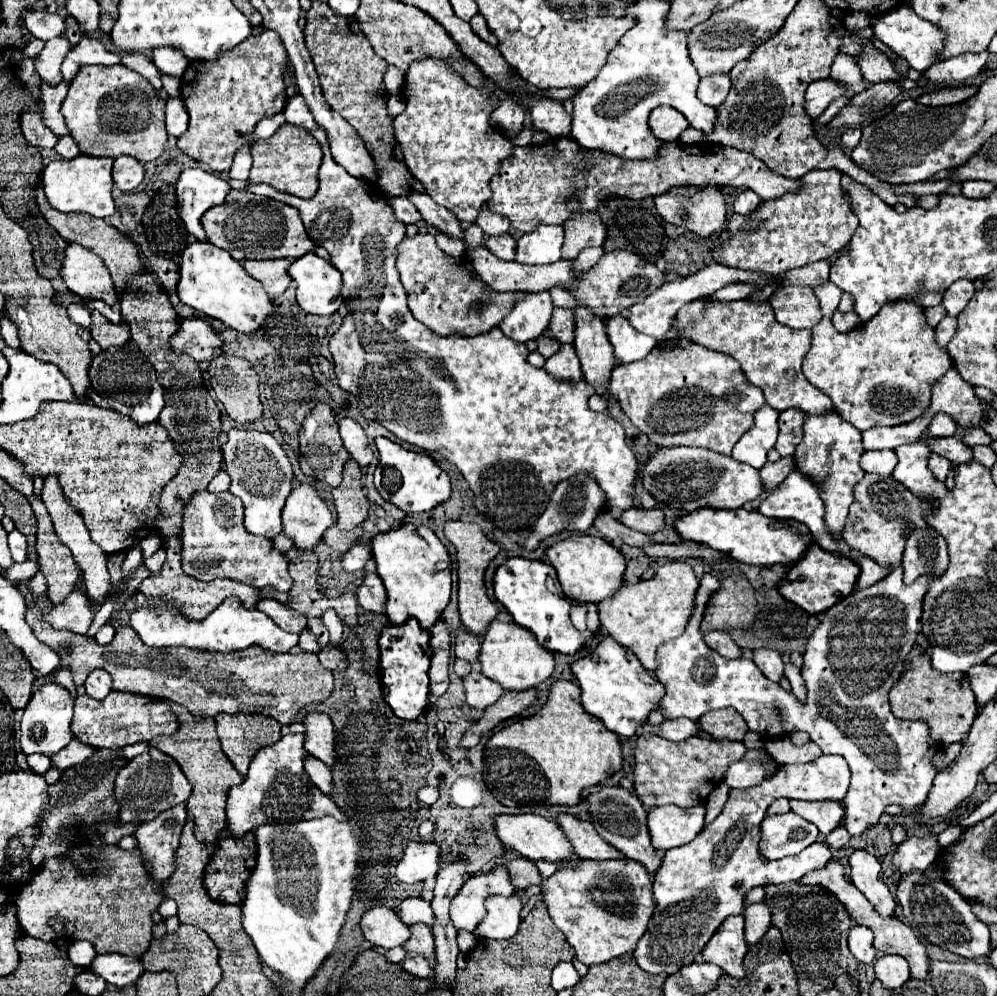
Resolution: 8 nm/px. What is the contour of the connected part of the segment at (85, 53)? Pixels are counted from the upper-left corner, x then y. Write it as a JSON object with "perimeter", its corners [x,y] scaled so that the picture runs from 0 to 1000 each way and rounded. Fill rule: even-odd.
{"perimeter":[[[86,36],[64,58],[64,62],[62,62],[62,74],[64,74],[64,80],[70,82],[80,72],[80,68],[84,68],[86,64],[112,66],[112,64],[118,64],[118,62],[120,62],[120,56],[116,52],[110,52],[98,38]]]}

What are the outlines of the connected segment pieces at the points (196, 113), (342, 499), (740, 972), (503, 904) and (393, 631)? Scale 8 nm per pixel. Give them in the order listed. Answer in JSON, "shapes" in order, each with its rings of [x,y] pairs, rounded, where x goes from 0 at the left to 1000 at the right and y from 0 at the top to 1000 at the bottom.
{"shapes":[[[[265,30],[257,36],[249,36],[245,42],[237,44],[233,50],[219,54],[217,62],[191,62],[189,70],[183,76],[183,100],[191,114],[191,127],[185,137],[179,139],[179,149],[193,157],[199,163],[205,163],[215,173],[231,171],[237,153],[249,145],[251,135],[255,133],[257,124],[267,118],[275,116],[285,110],[287,106],[287,84],[285,84],[285,66],[289,62],[287,50],[283,42],[277,38],[277,32]]],[[[351,462],[345,468],[345,482],[343,482],[341,490],[337,490],[333,494],[337,514],[339,514],[337,528],[341,532],[353,532],[353,530],[361,528],[369,518],[371,504],[363,494],[361,480],[363,480],[361,468],[355,462]]],[[[746,919],[730,921],[720,936],[712,942],[704,960],[708,966],[714,966],[726,974],[726,978],[734,982],[746,982],[748,974],[744,970],[748,960],[748,944],[746,944]]],[[[514,898],[512,902],[491,900],[487,904],[487,912],[489,912],[489,918],[475,934],[475,940],[495,942],[495,944],[514,942],[522,928],[522,916],[524,916],[522,900],[518,898]]],[[[411,620],[405,629],[387,629],[379,643],[381,649],[381,683],[385,703],[393,709],[395,717],[403,723],[419,723],[429,711],[431,699],[431,683],[429,671],[433,661],[431,651],[431,635],[421,631],[419,622]]]]}

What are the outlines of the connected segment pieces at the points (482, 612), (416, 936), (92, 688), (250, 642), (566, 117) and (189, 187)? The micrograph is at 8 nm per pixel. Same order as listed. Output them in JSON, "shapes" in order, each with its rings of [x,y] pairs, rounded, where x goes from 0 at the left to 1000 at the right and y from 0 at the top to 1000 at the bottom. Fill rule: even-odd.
{"shapes":[[[[451,522],[445,526],[445,536],[457,548],[457,554],[459,554],[459,610],[461,610],[463,627],[469,631],[469,635],[473,635],[477,639],[485,639],[491,624],[499,616],[499,608],[487,598],[485,574],[487,574],[489,566],[499,558],[502,550],[499,550],[499,546],[491,544],[483,536],[479,526],[473,526],[473,524]]],[[[415,928],[415,930],[411,930],[411,934],[413,934],[413,940],[405,948],[405,952],[409,956],[409,962],[423,958],[423,960],[427,960],[431,964],[431,968],[437,968],[433,934],[429,930],[425,930],[425,928]]],[[[94,673],[86,685],[84,685],[84,691],[86,691],[86,697],[96,701],[96,703],[104,703],[108,699],[108,695],[112,693],[112,681],[108,675],[104,673]]],[[[162,600],[164,608],[142,608],[130,618],[130,629],[138,635],[138,639],[148,649],[201,649],[211,655],[235,655],[245,653],[249,649],[263,649],[271,655],[289,655],[299,647],[299,637],[285,635],[279,631],[265,614],[247,612],[237,600],[227,600],[207,622],[191,624],[187,622],[171,602]]],[[[542,100],[532,108],[536,129],[552,137],[572,137],[574,116],[556,100]]],[[[189,169],[181,175],[181,181],[177,183],[177,199],[179,199],[179,213],[181,213],[181,219],[185,221],[187,225],[187,231],[191,235],[195,235],[199,241],[207,243],[209,237],[201,225],[201,219],[207,211],[215,209],[215,207],[221,207],[225,201],[227,201],[227,195],[231,193],[231,185],[227,181],[223,181],[221,177],[213,175],[213,173],[205,173],[203,169]]]]}

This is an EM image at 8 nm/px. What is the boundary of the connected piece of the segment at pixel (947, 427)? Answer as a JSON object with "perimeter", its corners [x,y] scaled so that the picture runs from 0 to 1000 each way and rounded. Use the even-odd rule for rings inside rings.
{"perimeter":[[[939,416],[933,430],[931,430],[931,440],[951,440],[951,438],[957,438],[959,434],[959,426],[953,418],[947,418],[947,416]]]}

